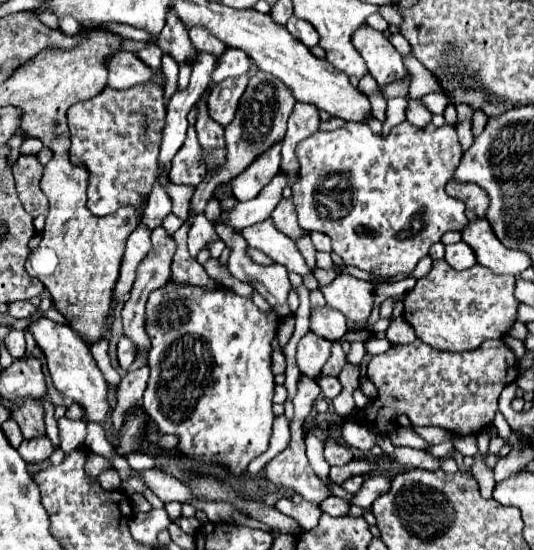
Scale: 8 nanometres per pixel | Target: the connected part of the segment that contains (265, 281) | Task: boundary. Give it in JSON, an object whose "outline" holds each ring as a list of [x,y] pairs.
{"outline":[[[219,220],[219,222],[215,224],[215,232],[219,234],[219,238],[221,238],[221,240],[227,244],[227,248],[231,250],[229,262],[227,262],[227,268],[229,268],[231,276],[237,278],[237,280],[241,280],[241,282],[251,284],[251,286],[275,308],[275,312],[279,314],[279,318],[291,316],[293,312],[289,310],[289,304],[287,304],[287,294],[289,294],[289,290],[291,290],[291,282],[289,282],[289,278],[287,278],[285,266],[277,266],[277,264],[262,266],[253,262],[253,260],[247,256],[247,242],[245,242],[245,238],[241,238],[241,234],[239,234],[235,228],[227,226],[223,220]]]}

